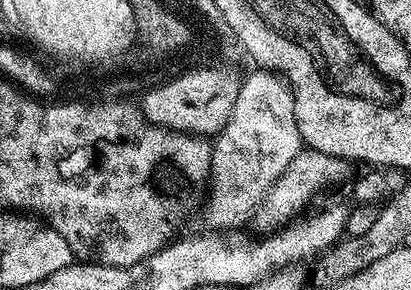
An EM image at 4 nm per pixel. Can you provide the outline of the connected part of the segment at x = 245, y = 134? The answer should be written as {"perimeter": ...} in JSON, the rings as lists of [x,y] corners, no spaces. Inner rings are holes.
{"perimeter":[[[263,68],[255,72],[257,74],[252,74],[240,82],[238,100],[234,100],[234,112],[230,112],[230,120],[226,120],[226,124],[212,142],[212,172],[206,186],[208,203],[204,206],[204,222],[212,232],[228,232],[224,230],[232,230],[235,226],[248,226],[267,190],[282,176],[287,165],[302,149],[294,116],[294,99],[288,83],[275,72]]]}

